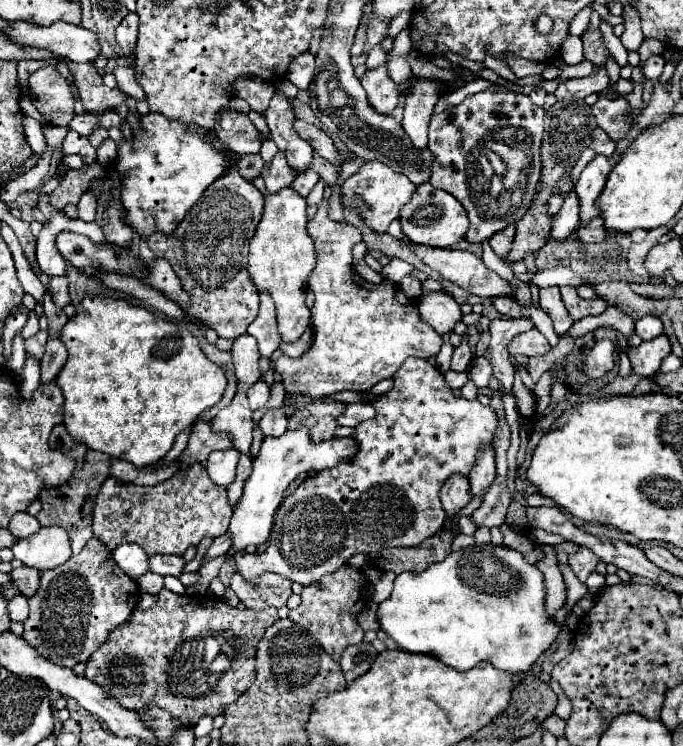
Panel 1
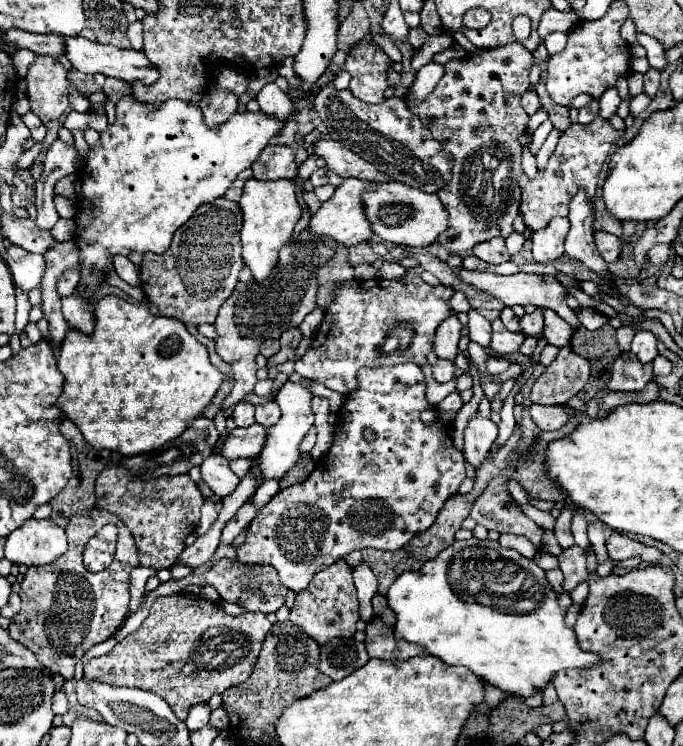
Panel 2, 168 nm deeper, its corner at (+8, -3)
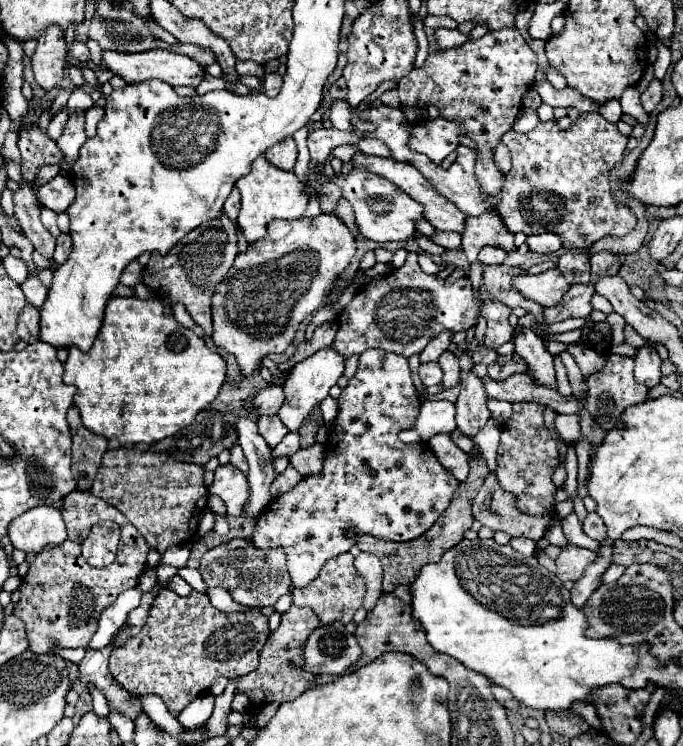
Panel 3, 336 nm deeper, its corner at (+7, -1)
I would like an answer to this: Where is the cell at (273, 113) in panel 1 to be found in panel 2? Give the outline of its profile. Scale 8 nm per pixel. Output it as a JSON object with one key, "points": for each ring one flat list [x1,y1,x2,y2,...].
{"points":[[276,83,264,85,256,99,260,103,260,109,264,113,268,113,268,115,276,115,280,119,288,119,290,113,292,113,292,103,288,101,286,93]]}

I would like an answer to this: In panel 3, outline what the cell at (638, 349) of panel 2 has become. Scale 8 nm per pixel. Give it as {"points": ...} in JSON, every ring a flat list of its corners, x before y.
{"points":[[639,347,637,355,635,355,635,379,647,387,655,387,661,379,659,373,661,367,661,359,655,351,655,347]]}

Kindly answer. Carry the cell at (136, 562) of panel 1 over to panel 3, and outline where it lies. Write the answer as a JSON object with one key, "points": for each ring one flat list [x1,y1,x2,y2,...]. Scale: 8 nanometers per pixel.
{"points":[[183,567,178,570,177,574,189,583,194,590,206,593,207,586,205,585,198,569]]}

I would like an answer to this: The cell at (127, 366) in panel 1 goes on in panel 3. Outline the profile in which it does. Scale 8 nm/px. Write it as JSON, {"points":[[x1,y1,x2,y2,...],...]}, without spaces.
{"points":[[111,297,105,308,103,327,91,351,83,353,77,347,69,347,69,357,63,367,63,381,77,387,73,399,85,427,105,439,117,439,121,445,157,443,175,435,193,423,195,415,217,397,225,381,223,357,211,351,193,331,181,327,171,307,163,305,159,299,137,297]]}

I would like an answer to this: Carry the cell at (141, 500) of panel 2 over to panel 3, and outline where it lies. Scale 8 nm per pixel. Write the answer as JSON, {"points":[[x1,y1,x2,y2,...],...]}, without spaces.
{"points":[[119,447,119,449,109,449,103,455,103,463,97,471,95,483,91,493,107,501,109,505,117,507,125,517,137,527,137,531,145,537,147,545,159,553,165,553,169,547,183,545,191,541,195,535,197,523,201,519,201,513,207,507,207,485,203,483,203,467,191,465,191,463,179,463,173,461,167,455,161,453,151,453,151,451,139,451,139,449,129,449,129,447]]}

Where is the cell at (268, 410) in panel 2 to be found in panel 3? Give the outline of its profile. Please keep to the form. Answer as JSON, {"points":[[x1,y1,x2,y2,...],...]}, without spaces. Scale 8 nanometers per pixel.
{"points":[[269,385,263,391,259,391,259,395,253,399,253,409,257,415,273,417,281,409,283,401,285,401,285,397,283,397,281,385]]}

